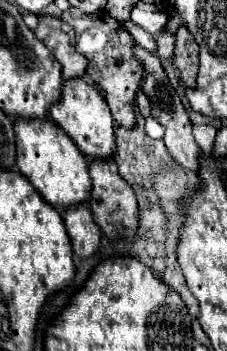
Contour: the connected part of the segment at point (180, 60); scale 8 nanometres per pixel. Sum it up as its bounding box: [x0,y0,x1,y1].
[174,29,198,89]

